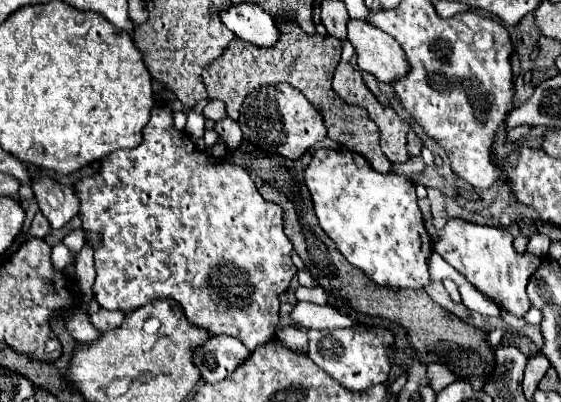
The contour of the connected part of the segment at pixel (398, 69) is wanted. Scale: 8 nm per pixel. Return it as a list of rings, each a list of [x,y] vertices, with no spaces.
[[[348,20],[348,40],[352,42],[352,46],[356,48],[358,54],[358,66],[370,74],[374,74],[380,82],[396,82],[400,78],[404,78],[410,72],[410,64],[408,58],[404,54],[404,50],[398,46],[398,42],[394,42],[392,36],[388,36],[386,32],[378,30],[374,24],[370,24],[368,20]]]

